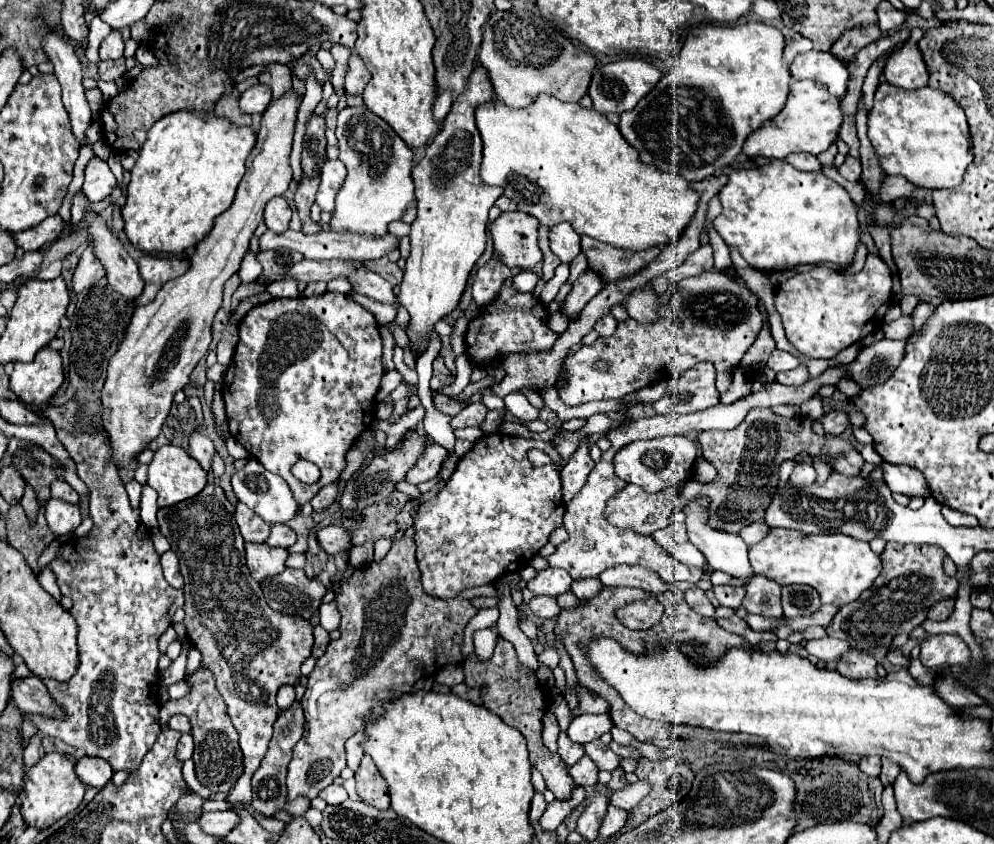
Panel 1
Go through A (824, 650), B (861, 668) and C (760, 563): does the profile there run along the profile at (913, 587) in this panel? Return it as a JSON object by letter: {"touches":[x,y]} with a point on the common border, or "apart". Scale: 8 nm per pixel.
{"A":{"touches":[842,640]},"B":{"touches":[861,650]},"C":{"touches":[869,586]}}

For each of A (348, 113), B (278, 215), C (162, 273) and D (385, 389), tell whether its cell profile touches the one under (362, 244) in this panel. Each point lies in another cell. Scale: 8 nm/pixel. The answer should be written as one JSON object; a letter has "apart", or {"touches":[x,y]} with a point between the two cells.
{"A":{"touches":[357,234]},"B":{"touches":[277,232]},"C":"apart","D":"apart"}

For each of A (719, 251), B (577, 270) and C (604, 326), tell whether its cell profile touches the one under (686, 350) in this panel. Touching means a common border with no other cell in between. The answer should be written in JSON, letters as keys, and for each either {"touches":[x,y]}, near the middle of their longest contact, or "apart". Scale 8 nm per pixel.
{"A":{"touches":[719,270]},"B":"apart","C":{"touches":[611,334]}}

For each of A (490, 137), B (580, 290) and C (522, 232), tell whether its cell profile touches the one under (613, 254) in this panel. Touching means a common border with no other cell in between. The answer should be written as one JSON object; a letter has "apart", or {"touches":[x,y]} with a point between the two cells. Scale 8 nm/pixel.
{"A":{"touches":[620,247]},"B":{"touches":[597,275]},"C":"apart"}

